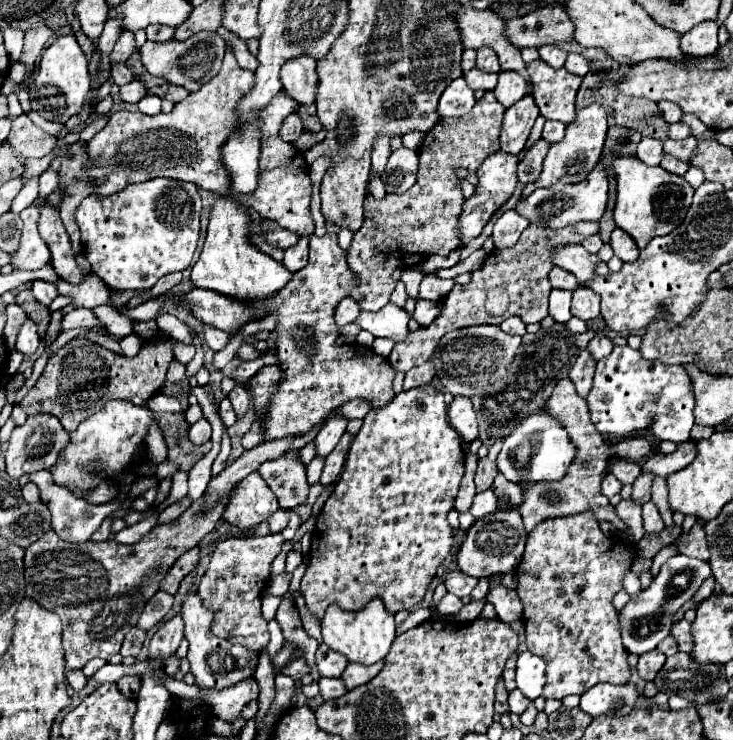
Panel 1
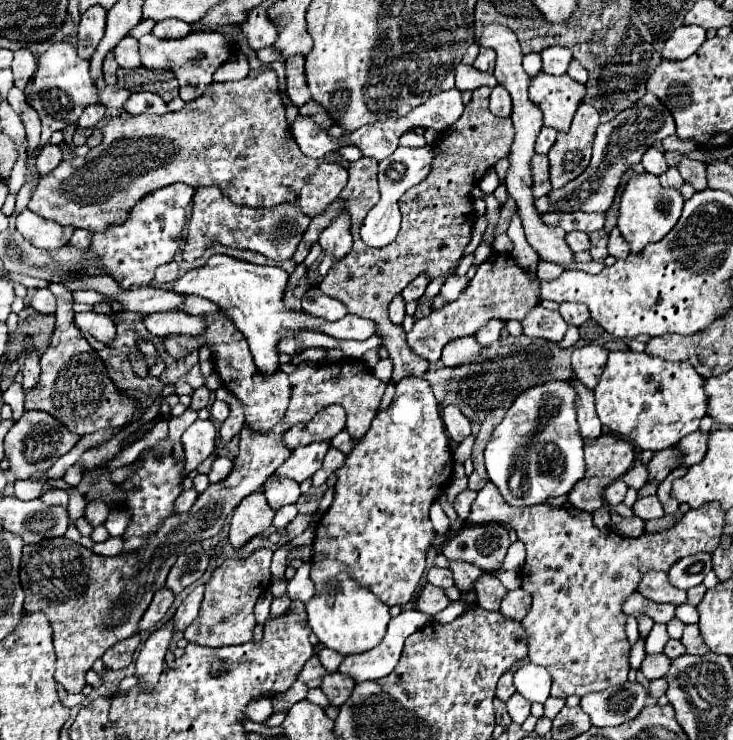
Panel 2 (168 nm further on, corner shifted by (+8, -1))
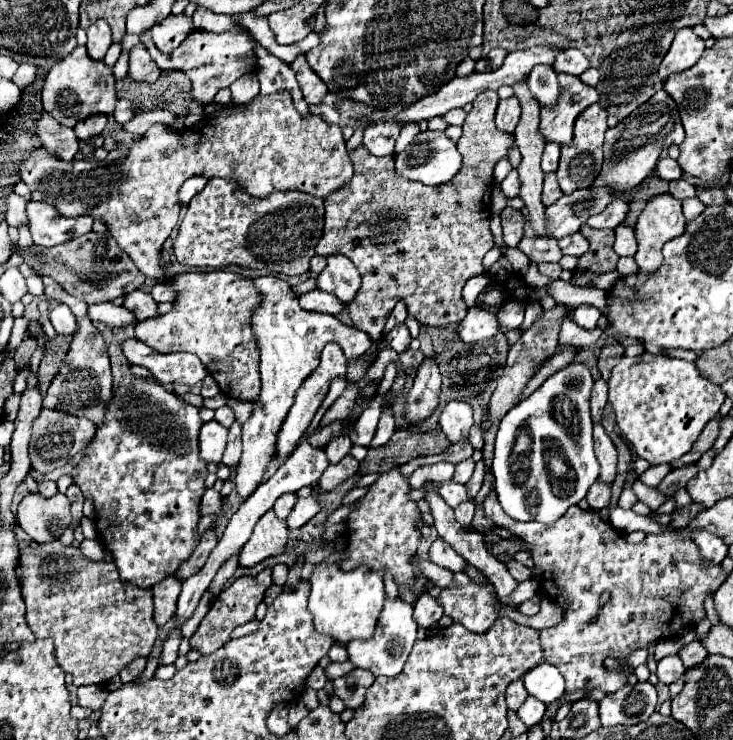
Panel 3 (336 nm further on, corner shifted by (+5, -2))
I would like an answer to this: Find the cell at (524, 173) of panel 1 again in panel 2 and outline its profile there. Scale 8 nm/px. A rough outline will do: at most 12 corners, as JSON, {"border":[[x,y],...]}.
{"border":[[532,157],[532,193],[544,197],[550,191],[548,157]]}

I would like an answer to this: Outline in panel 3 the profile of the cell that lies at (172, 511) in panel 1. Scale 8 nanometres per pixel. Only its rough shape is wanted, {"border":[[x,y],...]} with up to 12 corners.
{"border":[[209,488],[201,500],[201,514],[219,514],[223,496]]}

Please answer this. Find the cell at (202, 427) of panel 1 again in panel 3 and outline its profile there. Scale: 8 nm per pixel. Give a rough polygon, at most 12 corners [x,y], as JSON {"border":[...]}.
{"border":[[205,422],[199,434],[199,456],[221,462],[227,428]]}

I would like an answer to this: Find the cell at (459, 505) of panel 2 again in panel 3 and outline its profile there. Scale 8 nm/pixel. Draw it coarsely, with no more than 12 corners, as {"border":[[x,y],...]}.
{"border":[[455,480],[439,486],[441,498],[457,508],[467,500],[467,490]]}

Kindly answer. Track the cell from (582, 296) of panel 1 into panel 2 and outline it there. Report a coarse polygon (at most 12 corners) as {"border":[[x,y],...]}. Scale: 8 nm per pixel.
{"border":[[560,303],[560,315],[568,325],[580,327],[590,319],[582,303]]}

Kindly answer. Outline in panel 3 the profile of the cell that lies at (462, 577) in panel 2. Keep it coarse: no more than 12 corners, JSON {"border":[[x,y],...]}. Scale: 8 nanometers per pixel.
{"border":[[435,538],[429,558],[451,572],[463,572],[465,560],[443,538]]}

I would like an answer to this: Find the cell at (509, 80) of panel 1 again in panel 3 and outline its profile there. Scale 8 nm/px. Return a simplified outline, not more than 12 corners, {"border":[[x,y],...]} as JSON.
{"border":[[507,98],[497,106],[495,124],[513,134],[521,118],[519,100]]}

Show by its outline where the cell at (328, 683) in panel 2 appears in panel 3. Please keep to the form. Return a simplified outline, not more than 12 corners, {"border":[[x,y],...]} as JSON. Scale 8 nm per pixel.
{"border":[[355,668],[333,680],[335,696],[357,710],[375,676]]}

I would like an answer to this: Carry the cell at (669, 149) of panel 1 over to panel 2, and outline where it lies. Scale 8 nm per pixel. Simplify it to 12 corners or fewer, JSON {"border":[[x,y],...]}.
{"border":[[682,157],[678,171],[696,191],[706,189],[704,163]]}

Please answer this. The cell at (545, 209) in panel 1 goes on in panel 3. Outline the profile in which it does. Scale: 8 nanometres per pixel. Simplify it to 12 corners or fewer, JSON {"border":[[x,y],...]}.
{"border":[[665,90],[607,130],[593,188],[617,198],[685,140]]}

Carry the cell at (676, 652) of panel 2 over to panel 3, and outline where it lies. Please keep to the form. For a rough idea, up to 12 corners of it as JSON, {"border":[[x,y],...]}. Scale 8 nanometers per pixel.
{"border":[[701,642],[679,652],[687,670],[699,666],[709,652]]}

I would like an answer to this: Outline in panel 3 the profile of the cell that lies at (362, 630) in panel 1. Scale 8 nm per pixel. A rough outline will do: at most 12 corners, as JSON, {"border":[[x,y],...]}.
{"border":[[317,564],[309,612],[347,644],[375,632],[383,576]]}

